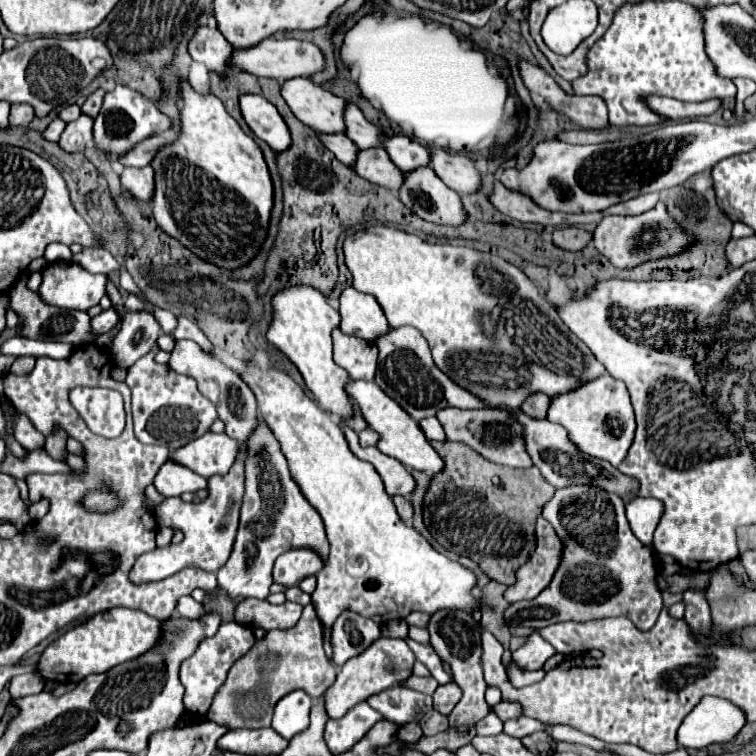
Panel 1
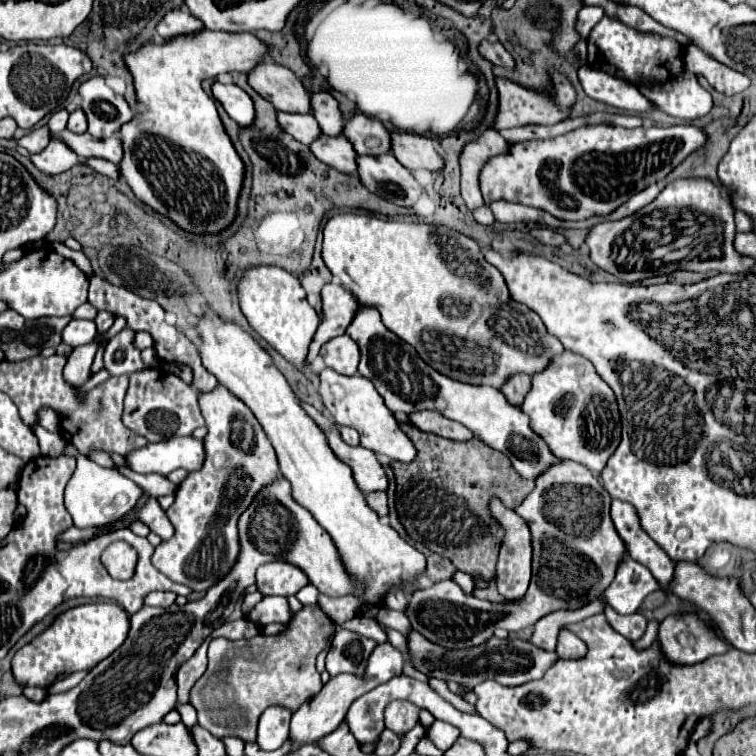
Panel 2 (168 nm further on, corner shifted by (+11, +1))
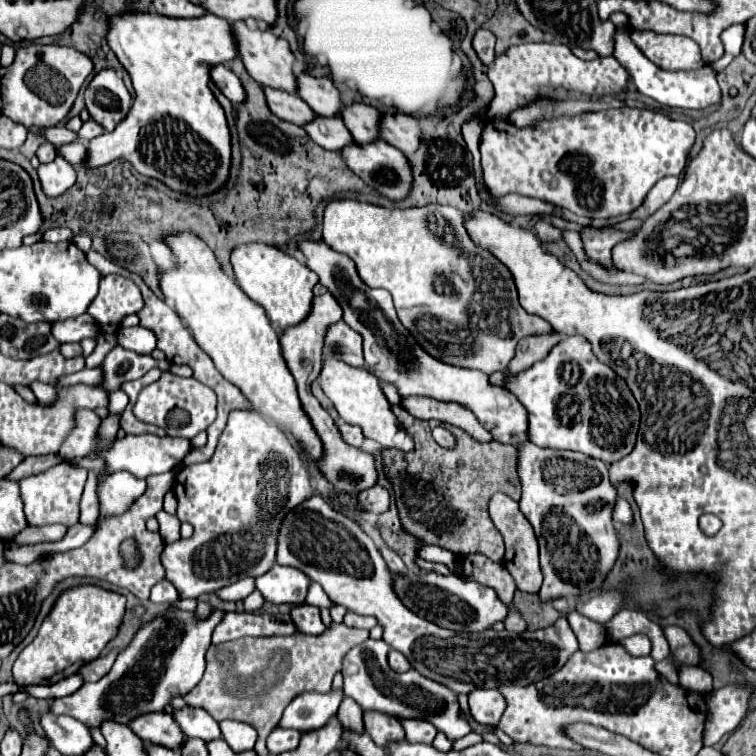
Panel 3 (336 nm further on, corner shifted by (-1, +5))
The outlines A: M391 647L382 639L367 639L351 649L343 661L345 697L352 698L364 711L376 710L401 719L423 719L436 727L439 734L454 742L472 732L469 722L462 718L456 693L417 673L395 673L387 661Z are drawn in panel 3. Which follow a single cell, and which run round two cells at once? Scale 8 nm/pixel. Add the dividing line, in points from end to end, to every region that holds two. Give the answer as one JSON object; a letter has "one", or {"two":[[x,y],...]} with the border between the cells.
{"A":"one"}

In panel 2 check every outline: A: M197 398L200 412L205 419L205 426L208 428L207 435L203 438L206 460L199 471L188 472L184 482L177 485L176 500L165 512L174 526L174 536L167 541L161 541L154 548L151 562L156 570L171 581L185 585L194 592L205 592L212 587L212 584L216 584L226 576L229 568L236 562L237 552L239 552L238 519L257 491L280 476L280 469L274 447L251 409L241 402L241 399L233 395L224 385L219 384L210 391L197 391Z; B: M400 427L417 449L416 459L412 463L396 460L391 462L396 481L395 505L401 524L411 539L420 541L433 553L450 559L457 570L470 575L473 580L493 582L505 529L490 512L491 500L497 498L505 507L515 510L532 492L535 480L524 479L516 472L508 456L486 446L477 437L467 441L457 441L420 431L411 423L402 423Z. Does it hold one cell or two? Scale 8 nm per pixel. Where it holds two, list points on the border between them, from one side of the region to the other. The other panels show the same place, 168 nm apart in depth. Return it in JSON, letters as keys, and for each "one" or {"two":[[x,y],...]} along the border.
{"A":"one","B":"one"}

